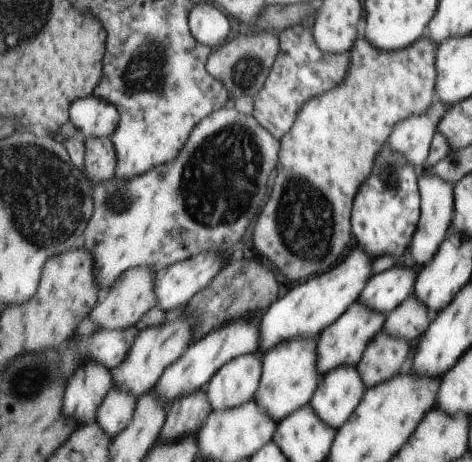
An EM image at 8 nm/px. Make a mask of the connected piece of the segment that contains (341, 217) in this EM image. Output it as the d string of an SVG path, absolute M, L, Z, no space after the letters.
M359 37L349 51L347 75L339 85L331 87L305 104L297 123L282 139L279 154L279 173L273 185L269 203L265 205L261 217L257 219L252 239L258 256L266 258L274 265L282 281L309 280L333 267L333 263L343 257L349 245L349 211L351 201L359 185L371 173L375 155L387 141L389 133L399 121L427 111L435 101L436 46L429 37L419 37L409 47L399 51L379 51Z

